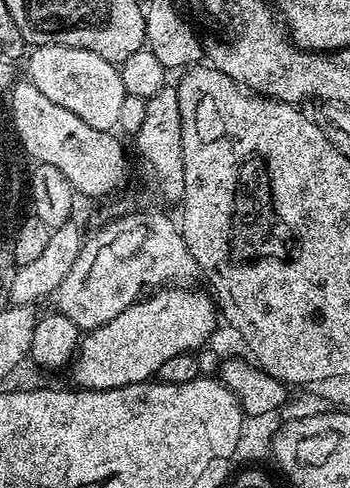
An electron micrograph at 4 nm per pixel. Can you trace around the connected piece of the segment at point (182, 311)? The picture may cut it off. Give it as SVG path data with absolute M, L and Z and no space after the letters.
M159 288L150 298L139 300L120 311L112 323L104 323L99 329L89 330L81 338L72 365L73 384L77 388L113 390L151 380L157 374L160 363L172 359L172 355L198 351L213 335L214 324L220 321L220 317L211 294L170 288Z

